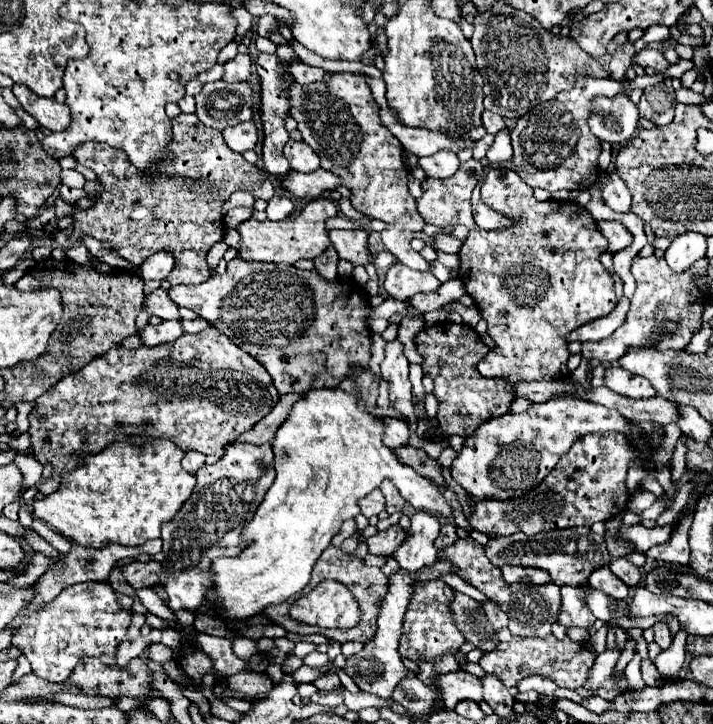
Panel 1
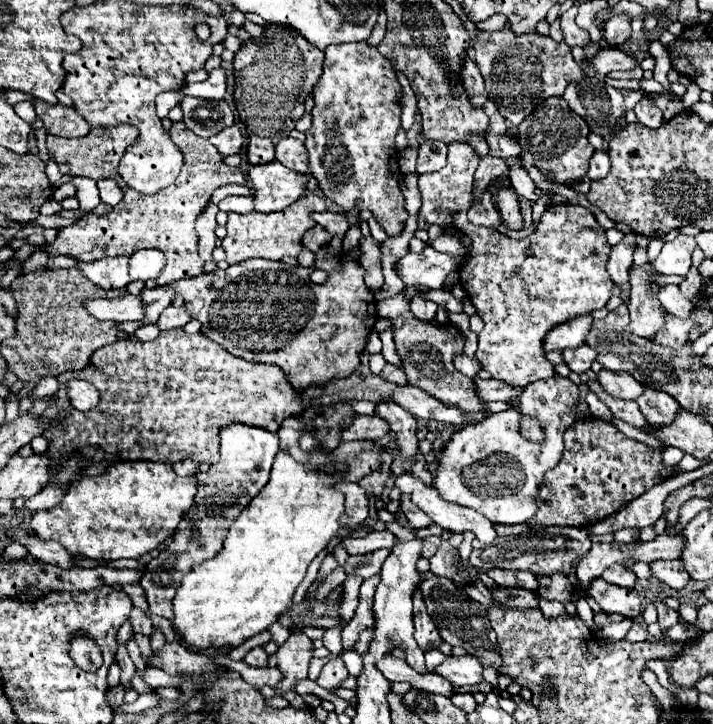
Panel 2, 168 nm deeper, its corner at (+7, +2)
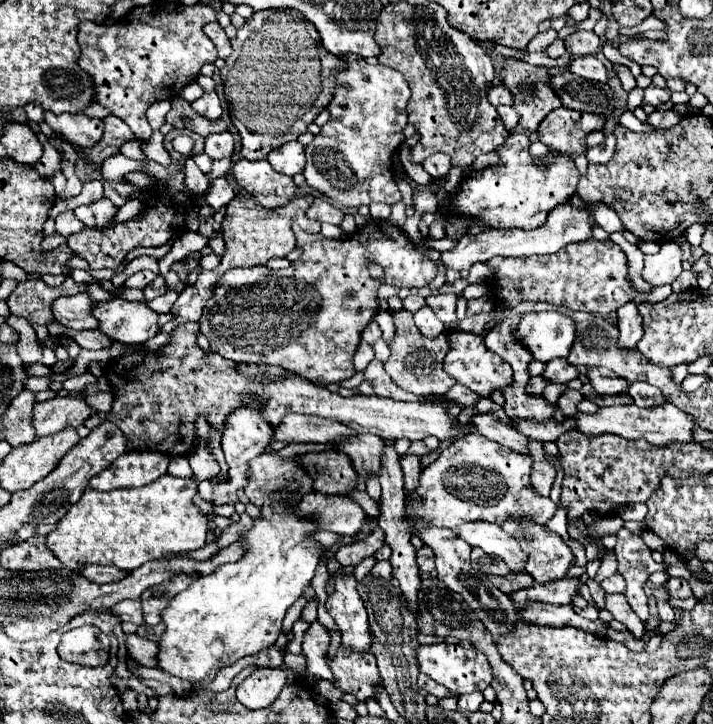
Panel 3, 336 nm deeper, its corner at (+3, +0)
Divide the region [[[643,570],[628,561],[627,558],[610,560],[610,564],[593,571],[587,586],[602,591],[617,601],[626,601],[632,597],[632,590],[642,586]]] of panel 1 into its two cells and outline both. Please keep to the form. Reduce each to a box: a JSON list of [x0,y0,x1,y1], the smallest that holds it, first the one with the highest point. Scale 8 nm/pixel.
[[608,558,643,590],[587,566,632,602]]

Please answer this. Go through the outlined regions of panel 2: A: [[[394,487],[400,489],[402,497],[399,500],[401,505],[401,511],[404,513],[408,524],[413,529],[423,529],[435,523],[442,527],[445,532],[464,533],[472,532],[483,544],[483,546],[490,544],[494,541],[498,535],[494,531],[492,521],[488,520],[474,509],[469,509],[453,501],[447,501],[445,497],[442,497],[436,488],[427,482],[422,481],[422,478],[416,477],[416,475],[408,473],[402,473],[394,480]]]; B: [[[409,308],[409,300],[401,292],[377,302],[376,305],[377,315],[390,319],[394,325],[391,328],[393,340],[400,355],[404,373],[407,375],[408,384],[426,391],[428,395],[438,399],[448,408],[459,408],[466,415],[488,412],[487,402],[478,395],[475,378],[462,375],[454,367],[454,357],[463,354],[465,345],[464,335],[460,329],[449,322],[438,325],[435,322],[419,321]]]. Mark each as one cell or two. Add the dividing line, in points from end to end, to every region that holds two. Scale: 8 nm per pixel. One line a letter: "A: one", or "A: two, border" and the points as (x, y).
A: two, border (402, 496), (406, 495), (433, 522)
B: one

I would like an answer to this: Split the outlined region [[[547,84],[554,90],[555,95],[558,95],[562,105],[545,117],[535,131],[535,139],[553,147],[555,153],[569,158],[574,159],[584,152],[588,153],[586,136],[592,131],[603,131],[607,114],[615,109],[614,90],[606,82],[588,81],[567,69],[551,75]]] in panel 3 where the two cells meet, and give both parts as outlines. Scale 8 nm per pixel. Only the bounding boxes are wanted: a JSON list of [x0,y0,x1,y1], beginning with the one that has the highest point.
[[547,69,615,114],[535,106,607,159]]

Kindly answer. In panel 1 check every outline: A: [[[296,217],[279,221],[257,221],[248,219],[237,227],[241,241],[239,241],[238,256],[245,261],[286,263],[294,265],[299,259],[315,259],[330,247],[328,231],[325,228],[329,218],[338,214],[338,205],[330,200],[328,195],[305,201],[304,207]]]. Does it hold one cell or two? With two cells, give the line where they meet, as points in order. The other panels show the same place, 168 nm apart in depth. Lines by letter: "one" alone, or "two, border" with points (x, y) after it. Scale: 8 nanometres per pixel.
A: one

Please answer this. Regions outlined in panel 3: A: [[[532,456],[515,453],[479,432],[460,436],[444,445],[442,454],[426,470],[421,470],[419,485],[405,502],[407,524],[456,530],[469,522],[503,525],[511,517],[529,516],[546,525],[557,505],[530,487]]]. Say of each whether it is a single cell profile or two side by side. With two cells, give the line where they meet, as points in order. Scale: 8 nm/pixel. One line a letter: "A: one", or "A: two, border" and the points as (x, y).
A: one

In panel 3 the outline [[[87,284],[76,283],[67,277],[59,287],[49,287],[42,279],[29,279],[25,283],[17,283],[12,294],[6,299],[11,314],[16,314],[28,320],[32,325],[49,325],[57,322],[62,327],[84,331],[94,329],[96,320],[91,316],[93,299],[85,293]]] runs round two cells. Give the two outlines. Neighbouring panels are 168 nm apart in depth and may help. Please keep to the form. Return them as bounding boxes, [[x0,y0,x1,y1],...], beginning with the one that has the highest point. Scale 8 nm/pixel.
[[6,277,87,325],[51,293,96,331]]

